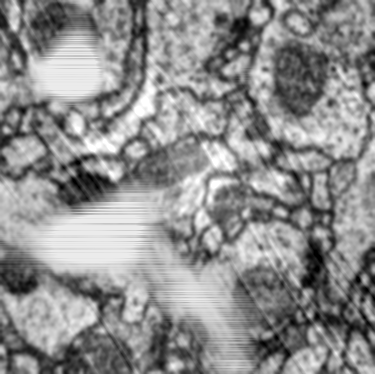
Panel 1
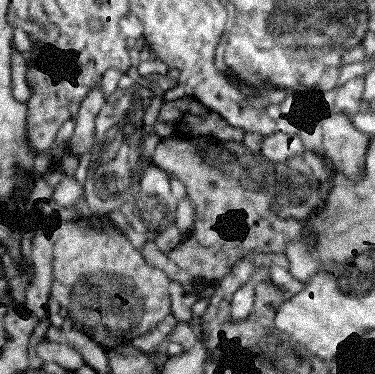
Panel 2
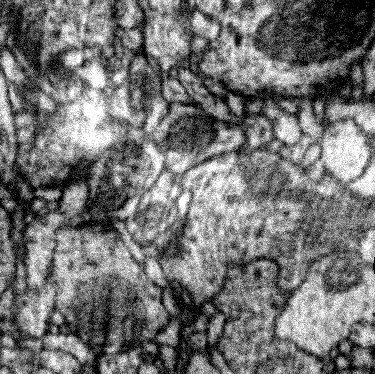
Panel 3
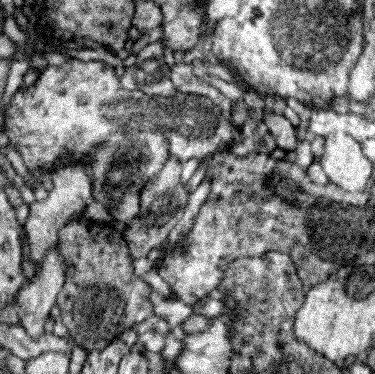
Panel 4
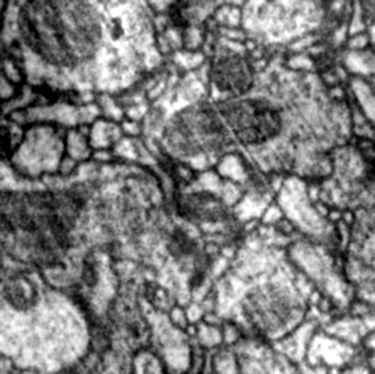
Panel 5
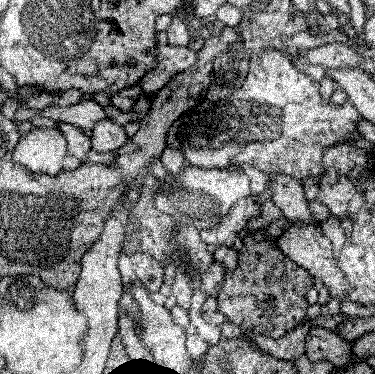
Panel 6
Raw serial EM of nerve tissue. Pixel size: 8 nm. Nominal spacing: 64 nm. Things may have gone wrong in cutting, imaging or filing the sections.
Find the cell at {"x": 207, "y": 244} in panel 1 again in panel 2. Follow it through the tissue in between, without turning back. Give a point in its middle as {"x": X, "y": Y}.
{"x": 167, "y": 241}

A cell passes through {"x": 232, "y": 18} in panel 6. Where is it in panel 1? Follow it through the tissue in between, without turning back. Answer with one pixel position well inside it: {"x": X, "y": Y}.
{"x": 260, "y": 11}

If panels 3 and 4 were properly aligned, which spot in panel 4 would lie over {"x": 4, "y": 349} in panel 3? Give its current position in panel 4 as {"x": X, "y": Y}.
{"x": 5, "y": 358}

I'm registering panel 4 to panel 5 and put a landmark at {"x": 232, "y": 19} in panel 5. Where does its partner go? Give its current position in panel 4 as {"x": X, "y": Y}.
{"x": 145, "y": 18}

